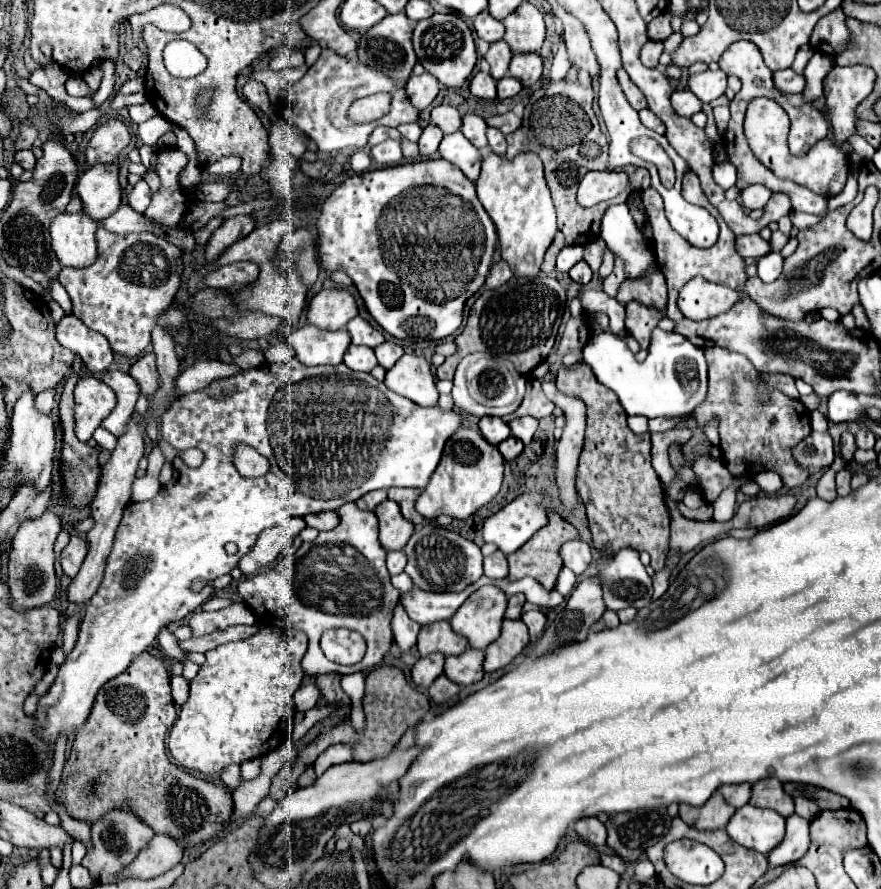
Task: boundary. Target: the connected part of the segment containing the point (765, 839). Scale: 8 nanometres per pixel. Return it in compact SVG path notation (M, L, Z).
M747 804L733 814L727 824L727 834L739 846L767 854L785 836L785 818L775 810L753 808Z

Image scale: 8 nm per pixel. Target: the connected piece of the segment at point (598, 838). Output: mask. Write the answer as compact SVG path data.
M585 818L575 824L575 832L595 848L603 848L607 842L607 830L597 818Z

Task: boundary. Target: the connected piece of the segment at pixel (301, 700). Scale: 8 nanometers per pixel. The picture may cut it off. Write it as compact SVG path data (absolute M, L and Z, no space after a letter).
M307 684L307 686L301 686L297 692L295 692L295 708L297 710L311 710L317 706L321 698L321 692L317 686L313 684Z

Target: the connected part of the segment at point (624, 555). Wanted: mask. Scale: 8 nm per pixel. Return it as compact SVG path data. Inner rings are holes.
M633 548L619 550L599 568L599 574L603 582L605 606L609 610L617 612L629 606L643 608L651 602L651 576L645 572L639 554Z

